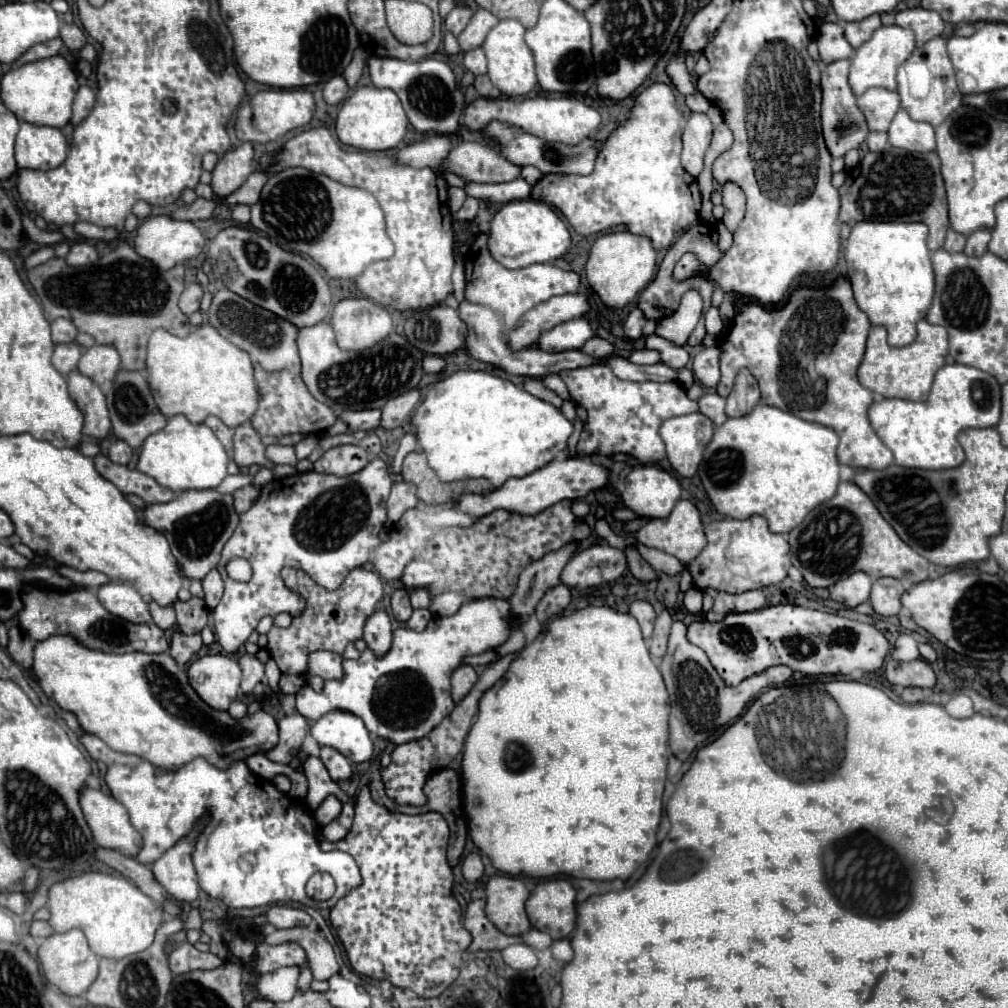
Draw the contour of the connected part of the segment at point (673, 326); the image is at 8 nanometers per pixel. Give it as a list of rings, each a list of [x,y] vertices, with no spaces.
[[[688,291],[682,297],[678,311],[658,323],[656,335],[672,341],[674,345],[684,345],[690,333],[694,331],[700,313],[702,313],[702,297],[698,295],[698,291]]]

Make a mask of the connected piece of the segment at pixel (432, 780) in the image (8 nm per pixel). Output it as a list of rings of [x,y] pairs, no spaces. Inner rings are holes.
[[[442,769],[432,773],[426,781],[426,795],[428,803],[422,805],[422,813],[436,811],[446,819],[450,827],[450,839],[454,839],[454,853],[450,857],[450,865],[456,865],[462,855],[468,833],[466,815],[462,809],[458,773],[452,769]]]

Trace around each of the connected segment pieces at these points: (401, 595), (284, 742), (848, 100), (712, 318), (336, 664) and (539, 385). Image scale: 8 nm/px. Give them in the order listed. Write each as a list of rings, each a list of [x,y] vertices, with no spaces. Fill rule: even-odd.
[[[406,589],[394,591],[394,595],[392,595],[392,611],[394,611],[394,617],[396,617],[398,621],[408,621],[408,619],[410,619],[410,615],[412,615],[412,605],[410,605],[408,591],[406,591]]]
[[[292,713],[292,715],[282,717],[278,723],[282,723],[280,741],[272,751],[266,753],[266,757],[270,761],[288,765],[292,761],[292,757],[296,757],[296,753],[300,751],[300,745],[308,733],[308,721],[300,713]]]
[[[848,59],[830,65],[822,63],[822,135],[832,157],[844,157],[850,149],[860,147],[868,137],[866,119],[858,109],[856,97],[848,85],[848,67]]]
[[[714,307],[714,309],[708,309],[708,311],[706,311],[706,331],[712,333],[712,335],[718,335],[718,333],[722,331],[722,327],[724,327],[724,323],[722,323],[722,319],[720,319],[718,309],[716,309],[716,307]]]
[[[314,651],[314,655],[308,659],[304,677],[310,679],[314,675],[322,679],[342,679],[342,655],[334,655],[330,651]]]
[[[528,379],[528,381],[524,383],[524,389],[530,391],[534,397],[538,397],[538,399],[542,399],[542,401],[548,401],[548,403],[552,403],[552,405],[556,405],[556,407],[562,405],[562,399],[560,399],[554,391],[550,391],[540,379]]]

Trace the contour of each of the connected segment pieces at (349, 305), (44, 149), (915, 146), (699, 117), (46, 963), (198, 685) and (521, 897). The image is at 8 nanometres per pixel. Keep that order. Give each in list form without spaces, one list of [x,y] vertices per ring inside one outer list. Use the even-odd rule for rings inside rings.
[[[366,297],[342,299],[332,311],[332,327],[338,347],[362,351],[380,343],[392,331],[392,317],[386,307]]]
[[[22,123],[16,137],[16,163],[26,169],[54,169],[64,163],[68,143],[60,129]]]
[[[902,109],[896,113],[894,121],[890,123],[888,141],[892,147],[916,153],[928,153],[936,149],[934,127],[930,123],[910,119],[910,115],[906,115],[906,111]]]
[[[692,113],[684,127],[682,165],[692,177],[698,177],[702,171],[704,153],[706,153],[706,147],[710,147],[712,131],[714,131],[714,127],[704,113]]]
[[[72,929],[66,933],[54,933],[38,947],[38,959],[46,979],[56,985],[66,995],[84,995],[86,989],[92,985],[96,975],[100,973],[100,961],[110,957],[98,957],[88,947],[88,941],[80,929]]]
[[[206,655],[192,661],[188,669],[190,685],[214,709],[226,711],[238,699],[242,672],[236,659],[226,655]]]
[[[492,875],[486,888],[486,917],[506,935],[522,935],[530,931],[524,903],[530,891],[522,879],[508,875]]]

